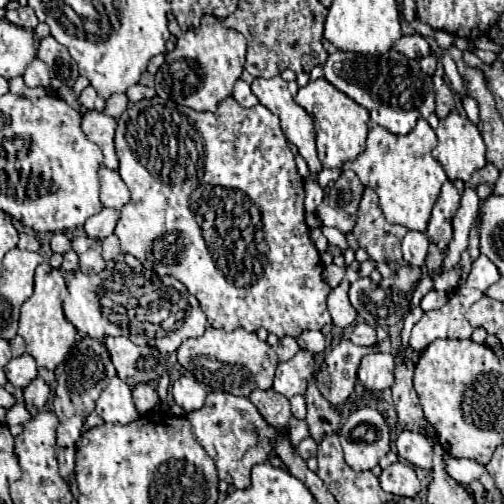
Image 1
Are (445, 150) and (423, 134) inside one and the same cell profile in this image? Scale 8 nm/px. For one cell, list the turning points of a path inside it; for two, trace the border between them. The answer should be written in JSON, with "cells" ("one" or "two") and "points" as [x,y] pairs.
{"cells":"two","points":[[435,131],[438,144],[435,146],[432,155],[445,169],[448,181]]}

